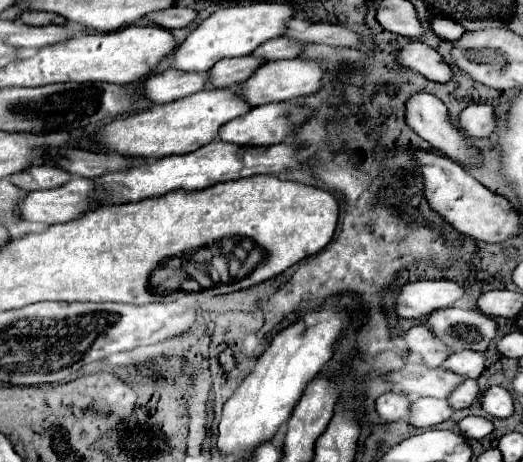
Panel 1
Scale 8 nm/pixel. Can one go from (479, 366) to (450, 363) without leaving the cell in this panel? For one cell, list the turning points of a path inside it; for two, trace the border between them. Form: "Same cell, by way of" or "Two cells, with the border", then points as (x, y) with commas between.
Same cell, by way of (465, 368)

